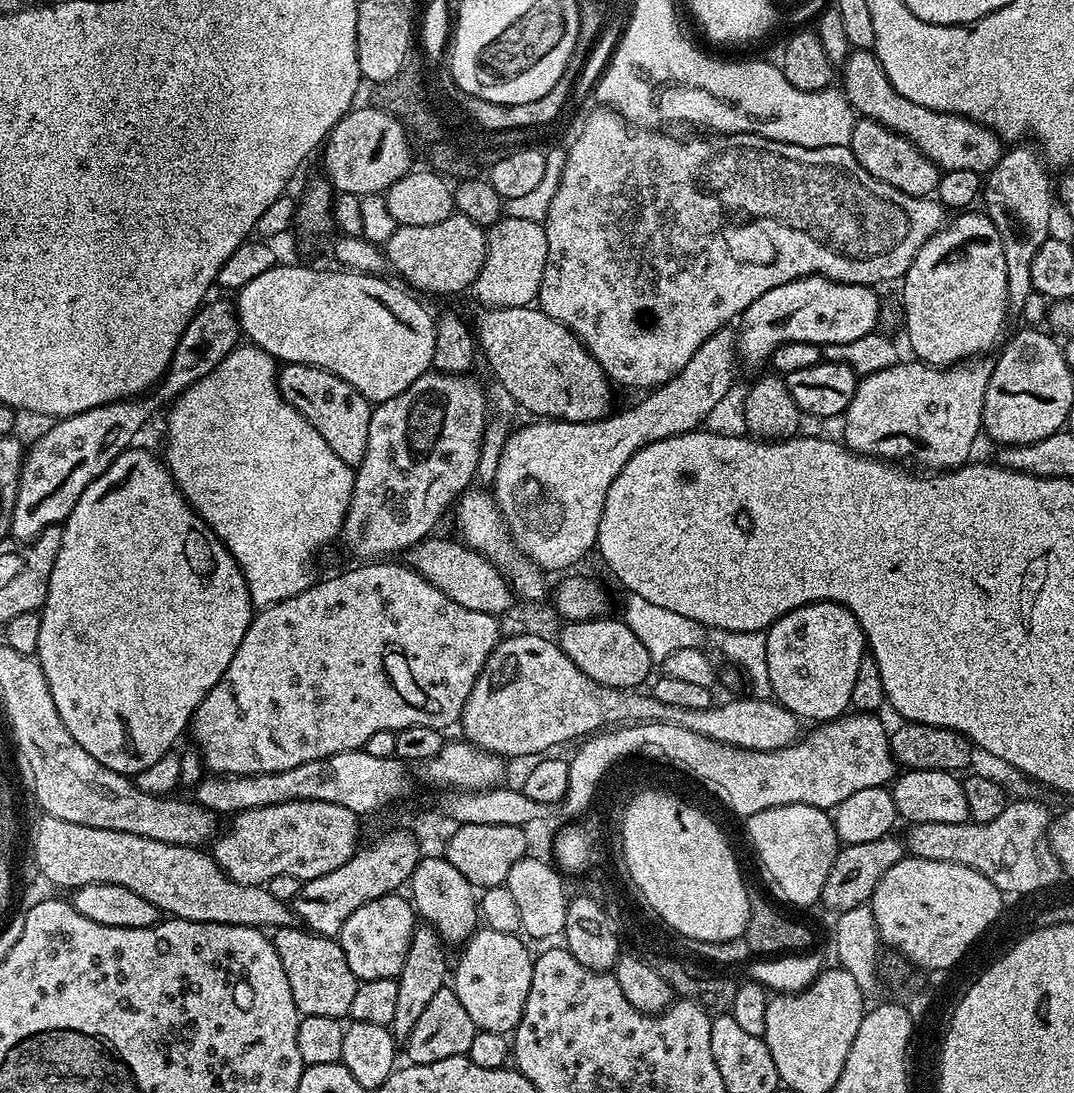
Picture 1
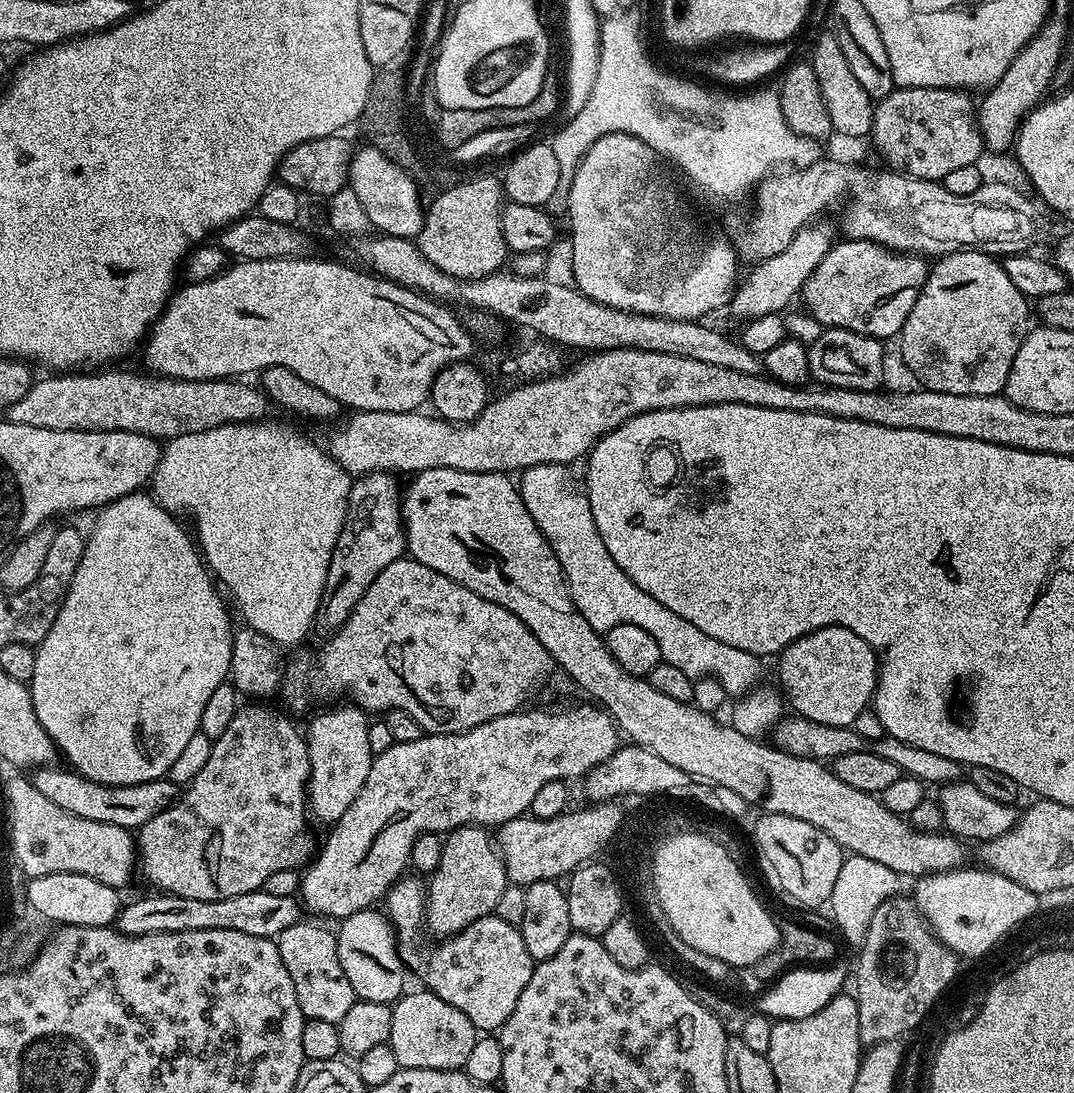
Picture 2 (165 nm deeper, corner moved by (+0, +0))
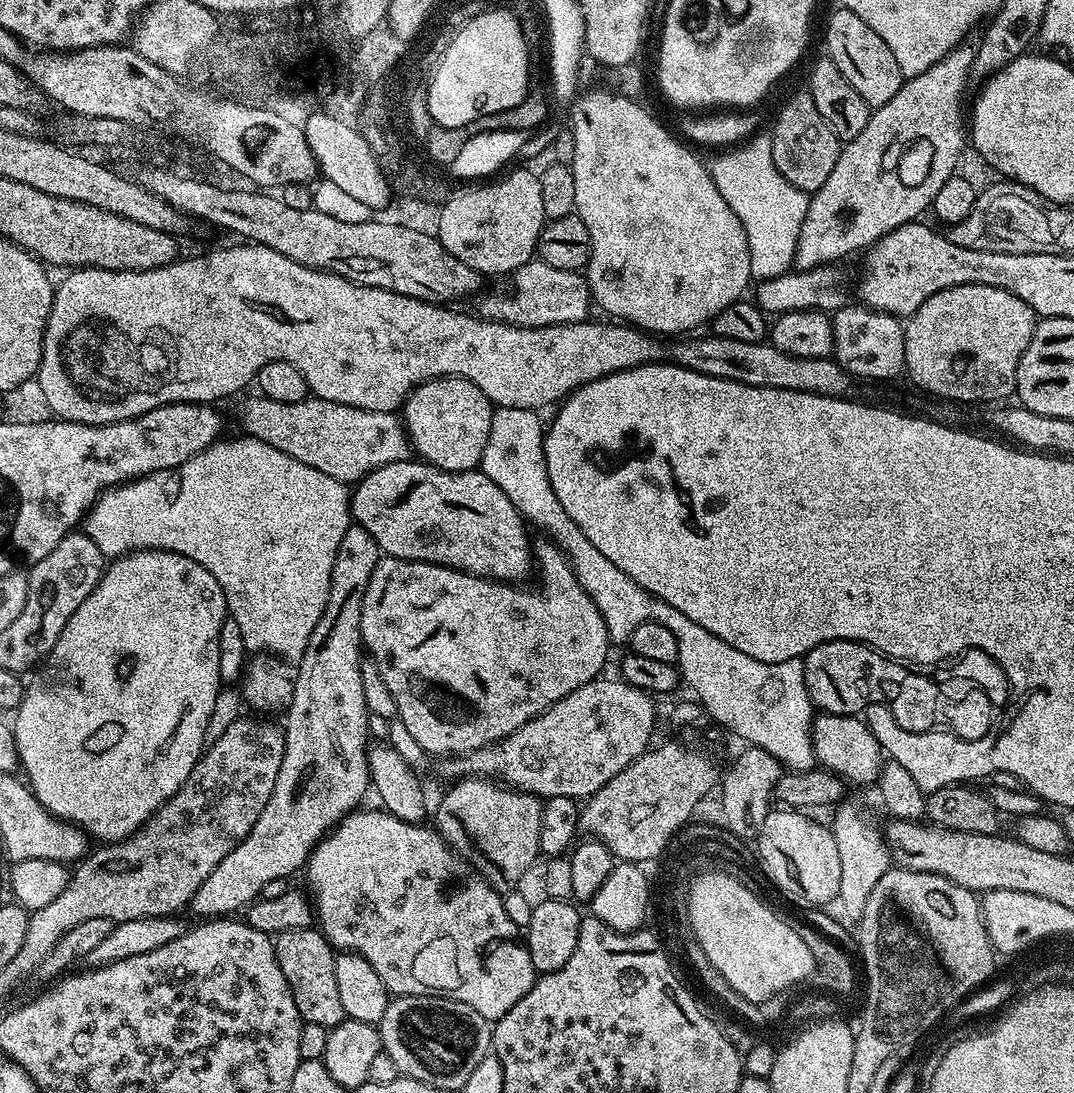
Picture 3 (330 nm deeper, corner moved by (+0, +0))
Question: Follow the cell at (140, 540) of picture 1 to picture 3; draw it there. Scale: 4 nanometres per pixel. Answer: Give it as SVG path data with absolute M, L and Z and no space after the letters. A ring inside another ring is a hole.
M141 548L129 552L127 556L115 557L105 567L104 577L100 579L98 586L94 586L86 602L82 602L82 606L78 606L78 610L70 614L70 622L62 626L58 642L54 642L52 651L35 673L36 681L25 687L21 704L14 712L16 724L14 723L12 733L16 739L20 768L38 802L51 816L59 816L69 824L76 825L93 841L100 840L96 842L125 840L127 836L135 834L179 790L186 778L190 778L190 770L194 770L206 747L204 735L206 722L210 722L210 710L214 710L222 695L218 642L219 632L227 616L228 603L214 574L182 554L164 552L161 548Z

